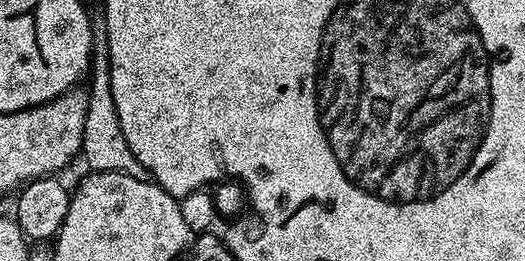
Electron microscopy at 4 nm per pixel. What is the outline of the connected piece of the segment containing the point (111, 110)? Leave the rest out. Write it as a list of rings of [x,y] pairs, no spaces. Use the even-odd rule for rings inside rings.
[[[99,34],[93,40],[93,55],[89,72],[89,110],[85,110],[85,134],[83,135],[82,159],[87,159],[87,168],[92,172],[120,172],[129,174],[138,180],[151,180],[149,170],[137,162],[133,150],[129,150],[129,142],[125,142],[125,134],[121,130],[121,118],[117,118],[117,105],[113,102],[111,89],[111,63],[107,57],[106,35]]]

